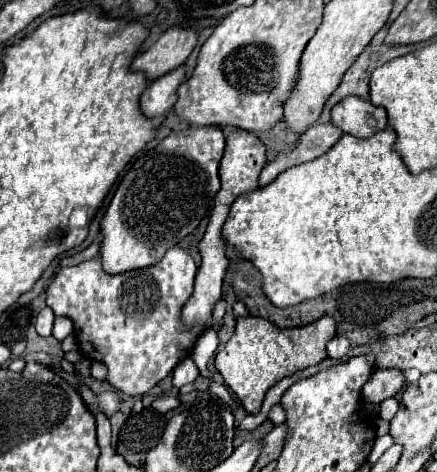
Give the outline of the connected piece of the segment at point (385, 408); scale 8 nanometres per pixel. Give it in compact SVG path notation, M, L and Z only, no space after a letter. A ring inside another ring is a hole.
M386 398L382 404L380 404L380 416L384 420L392 420L392 416L396 414L398 410L398 400L396 398Z

